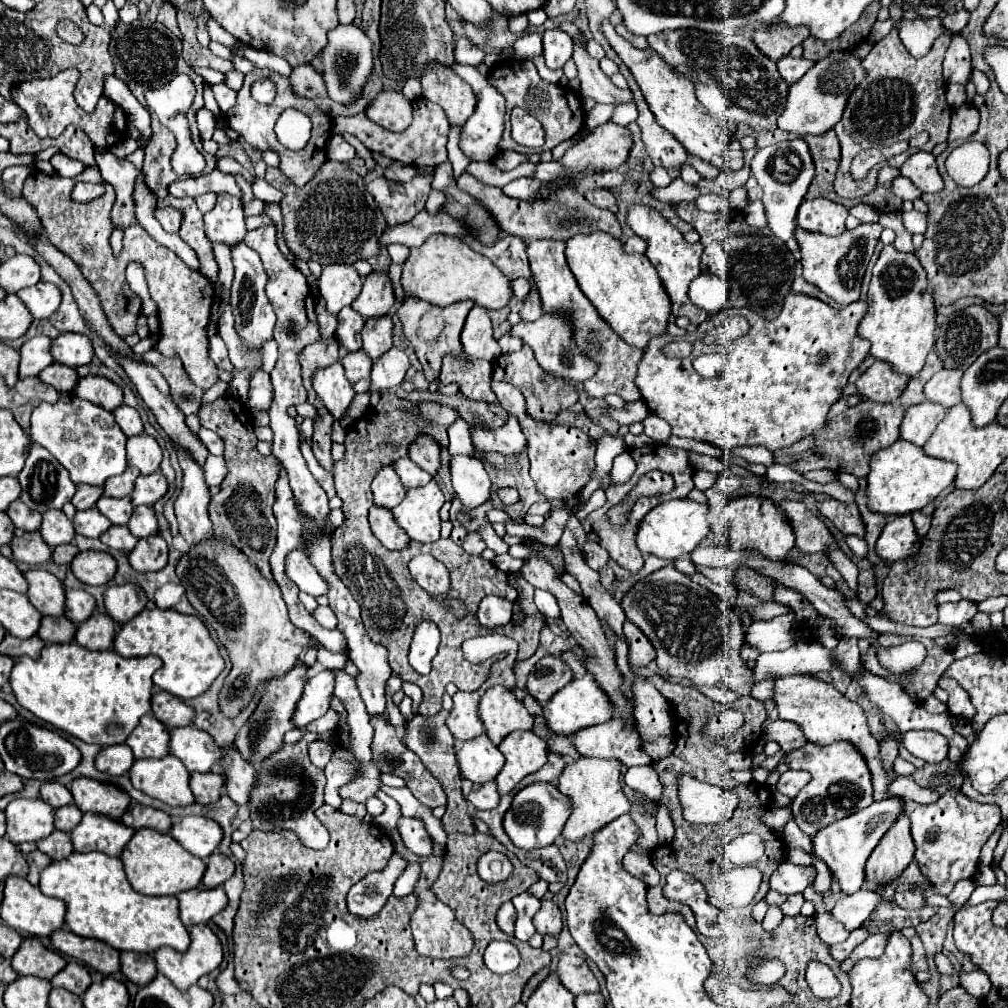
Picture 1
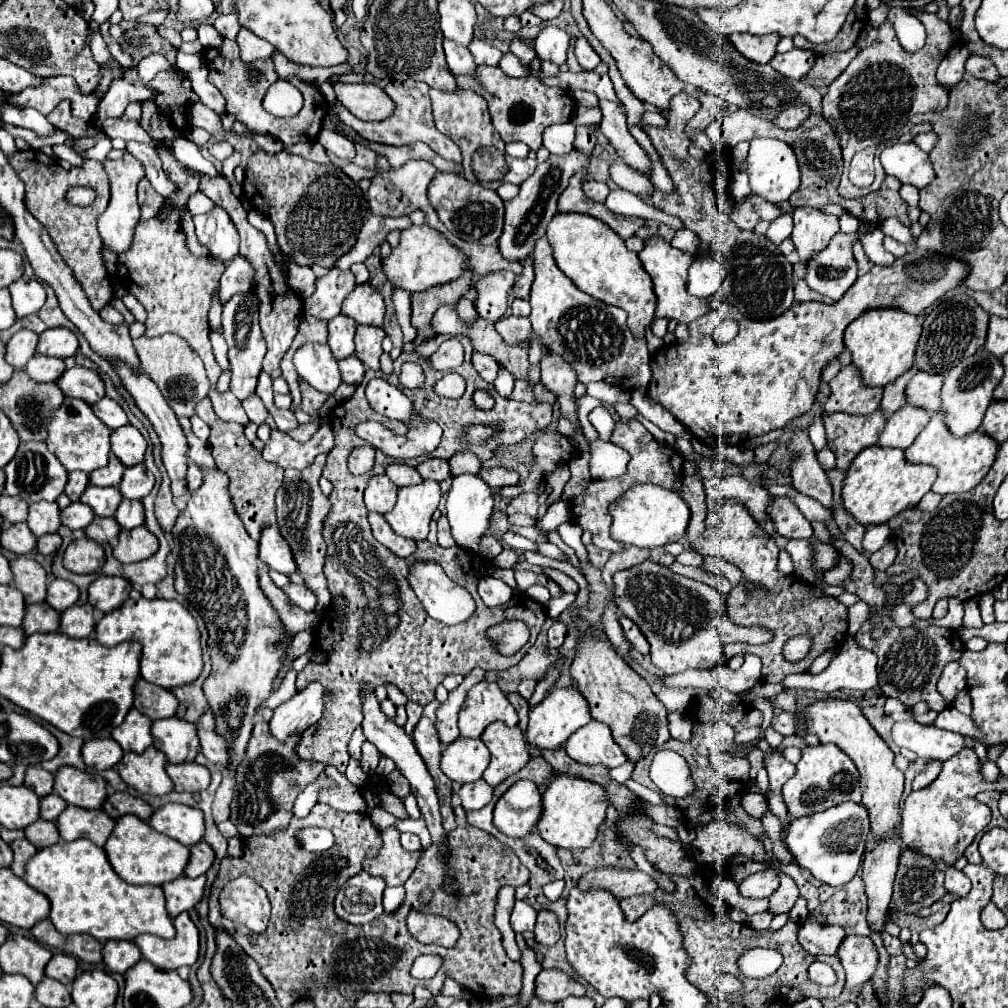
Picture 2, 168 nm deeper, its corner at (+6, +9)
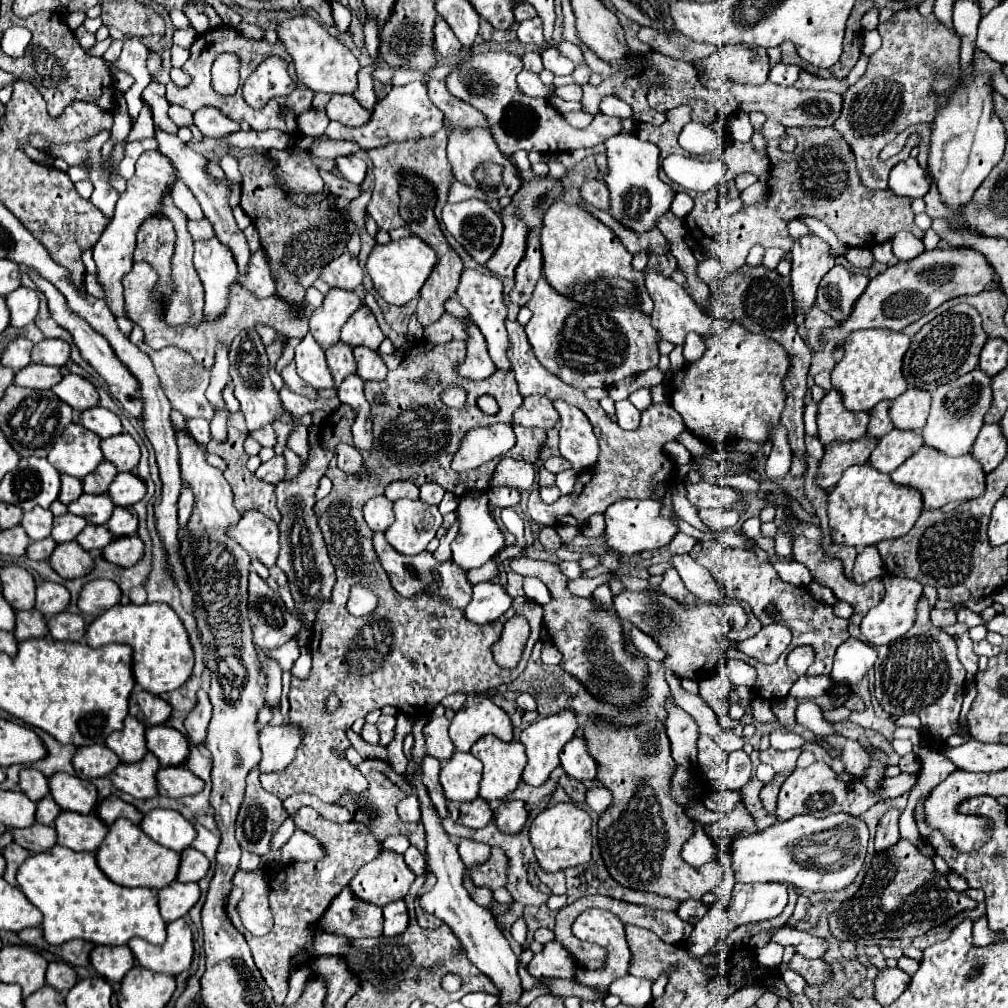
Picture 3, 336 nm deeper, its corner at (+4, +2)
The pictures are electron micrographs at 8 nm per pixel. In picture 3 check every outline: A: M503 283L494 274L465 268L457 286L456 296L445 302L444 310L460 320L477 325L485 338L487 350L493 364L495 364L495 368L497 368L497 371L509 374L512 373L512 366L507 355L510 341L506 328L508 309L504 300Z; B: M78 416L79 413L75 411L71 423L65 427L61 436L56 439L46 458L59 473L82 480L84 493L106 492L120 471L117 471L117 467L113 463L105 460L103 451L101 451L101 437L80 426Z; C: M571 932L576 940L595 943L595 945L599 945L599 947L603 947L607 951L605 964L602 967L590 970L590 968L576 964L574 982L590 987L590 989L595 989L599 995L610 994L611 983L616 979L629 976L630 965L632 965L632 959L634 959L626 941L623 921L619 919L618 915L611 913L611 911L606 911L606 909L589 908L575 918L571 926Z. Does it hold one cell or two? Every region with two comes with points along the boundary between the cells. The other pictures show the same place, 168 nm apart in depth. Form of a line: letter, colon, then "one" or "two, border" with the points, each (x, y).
A: two, border (456, 297), (467, 312), (469, 320)
B: two, border (105, 460), (93, 470), (81, 479)
C: one

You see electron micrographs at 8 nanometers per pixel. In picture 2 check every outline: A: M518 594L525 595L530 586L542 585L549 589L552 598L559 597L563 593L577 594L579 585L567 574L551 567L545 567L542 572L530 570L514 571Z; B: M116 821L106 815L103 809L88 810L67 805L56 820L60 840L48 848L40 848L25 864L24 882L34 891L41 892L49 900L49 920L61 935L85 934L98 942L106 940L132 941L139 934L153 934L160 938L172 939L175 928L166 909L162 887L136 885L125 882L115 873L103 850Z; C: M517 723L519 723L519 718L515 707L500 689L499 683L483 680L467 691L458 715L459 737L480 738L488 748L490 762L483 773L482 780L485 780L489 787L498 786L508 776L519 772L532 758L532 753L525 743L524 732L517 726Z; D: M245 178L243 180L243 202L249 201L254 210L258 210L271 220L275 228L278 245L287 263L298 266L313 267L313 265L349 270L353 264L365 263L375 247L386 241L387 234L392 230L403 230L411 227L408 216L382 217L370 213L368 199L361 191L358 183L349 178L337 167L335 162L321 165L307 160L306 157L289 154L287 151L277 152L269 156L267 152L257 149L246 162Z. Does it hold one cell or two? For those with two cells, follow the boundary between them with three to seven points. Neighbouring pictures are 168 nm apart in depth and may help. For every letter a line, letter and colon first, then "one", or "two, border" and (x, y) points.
A: two, border (542, 573), (553, 582), (562, 593)
B: two, border (60, 839), (70, 841), (85, 837), (102, 847)
C: two, border (516, 725), (507, 726), (503, 722), (495, 720), (480, 733), (480, 737)
D: two, border (368, 211), (363, 216), (352, 246), (334, 262), (334, 266)

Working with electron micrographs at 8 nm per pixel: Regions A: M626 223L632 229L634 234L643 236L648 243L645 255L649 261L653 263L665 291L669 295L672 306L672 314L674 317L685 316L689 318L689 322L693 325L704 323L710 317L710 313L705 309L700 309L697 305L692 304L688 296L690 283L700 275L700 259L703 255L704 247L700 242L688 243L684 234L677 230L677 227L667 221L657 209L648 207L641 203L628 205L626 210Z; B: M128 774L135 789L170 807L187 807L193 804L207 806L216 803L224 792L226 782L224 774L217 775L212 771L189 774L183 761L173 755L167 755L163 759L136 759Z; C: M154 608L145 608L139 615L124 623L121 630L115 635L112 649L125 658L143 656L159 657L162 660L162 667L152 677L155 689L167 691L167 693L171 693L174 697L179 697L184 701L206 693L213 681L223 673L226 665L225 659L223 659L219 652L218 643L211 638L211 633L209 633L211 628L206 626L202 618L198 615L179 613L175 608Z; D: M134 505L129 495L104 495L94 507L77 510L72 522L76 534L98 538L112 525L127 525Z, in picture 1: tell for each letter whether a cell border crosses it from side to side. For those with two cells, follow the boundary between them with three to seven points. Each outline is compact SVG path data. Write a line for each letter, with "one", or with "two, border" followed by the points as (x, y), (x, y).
A: one
B: two, border (190, 774), (188, 782), (196, 803)
C: one
D: two, border (94, 506), (104, 515), (112, 524)

